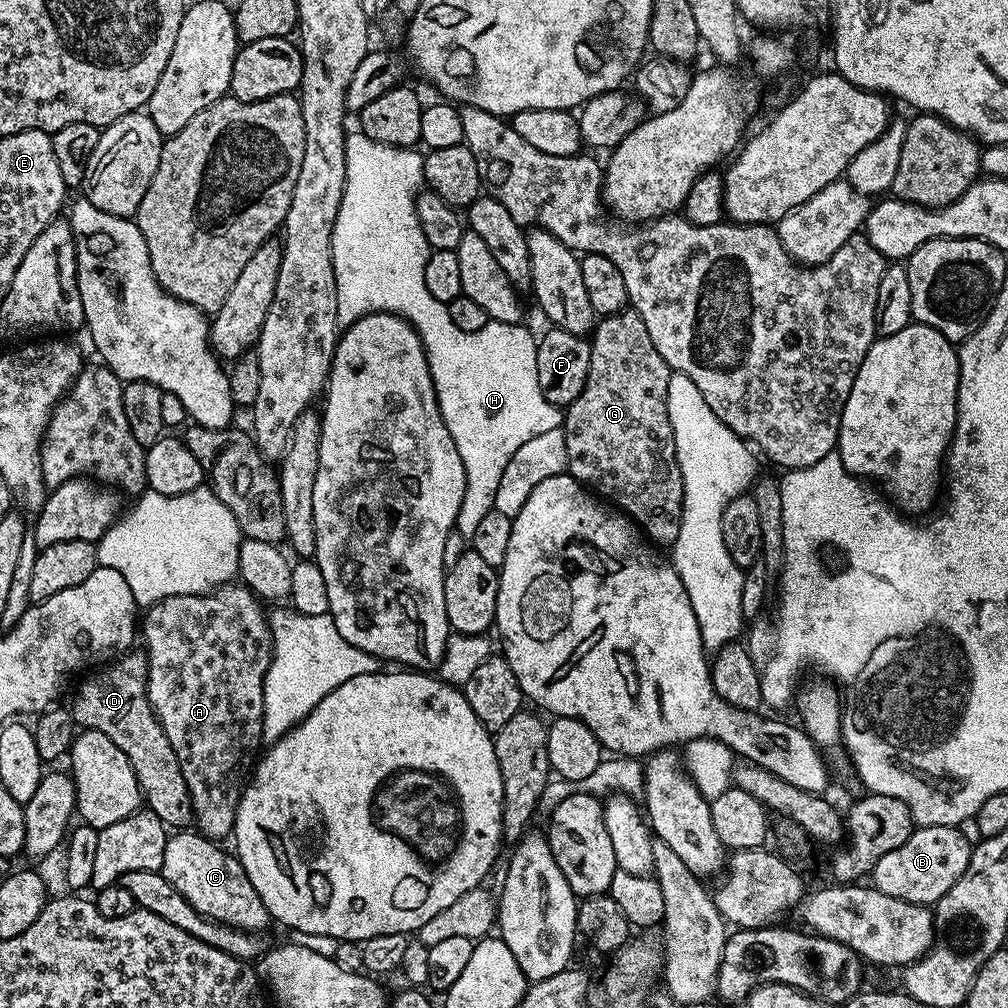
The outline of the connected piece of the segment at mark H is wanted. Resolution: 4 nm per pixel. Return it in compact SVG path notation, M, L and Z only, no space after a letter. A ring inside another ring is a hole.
M353 132L353 136L351 133L344 141L346 184L332 231L332 265L338 286L336 317L341 326L347 326L375 312L392 312L411 324L420 335L440 416L446 422L446 430L450 430L450 438L454 438L466 474L466 490L460 512L456 515L455 529L471 538L487 512L494 509L507 517L516 517L530 491L546 478L565 471L567 460L565 434L561 428L562 412L546 402L546 394L542 394L542 386L538 386L538 340L524 329L523 323L503 324L489 320L482 330L458 330L458 326L450 322L448 305L438 302L438 298L433 298L430 290L426 290L424 271L430 249L416 213L416 197L424 184L424 156L416 148L386 146L374 142L365 132Z

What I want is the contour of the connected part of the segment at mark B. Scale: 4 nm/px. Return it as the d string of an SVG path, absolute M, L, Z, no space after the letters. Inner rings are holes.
M920 826L890 854L878 858L871 870L870 884L890 898L902 898L902 902L914 902L925 906L935 906L938 901L962 878L966 866L972 857L973 845L956 826Z

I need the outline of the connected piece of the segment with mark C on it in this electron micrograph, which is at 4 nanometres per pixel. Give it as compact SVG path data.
M177 831L168 837L159 872L198 914L242 932L260 932L270 924L266 906L262 898L258 898L258 890L254 890L250 878L246 878L246 870L239 860L231 851L223 852L220 847L219 843L201 836L199 831Z

